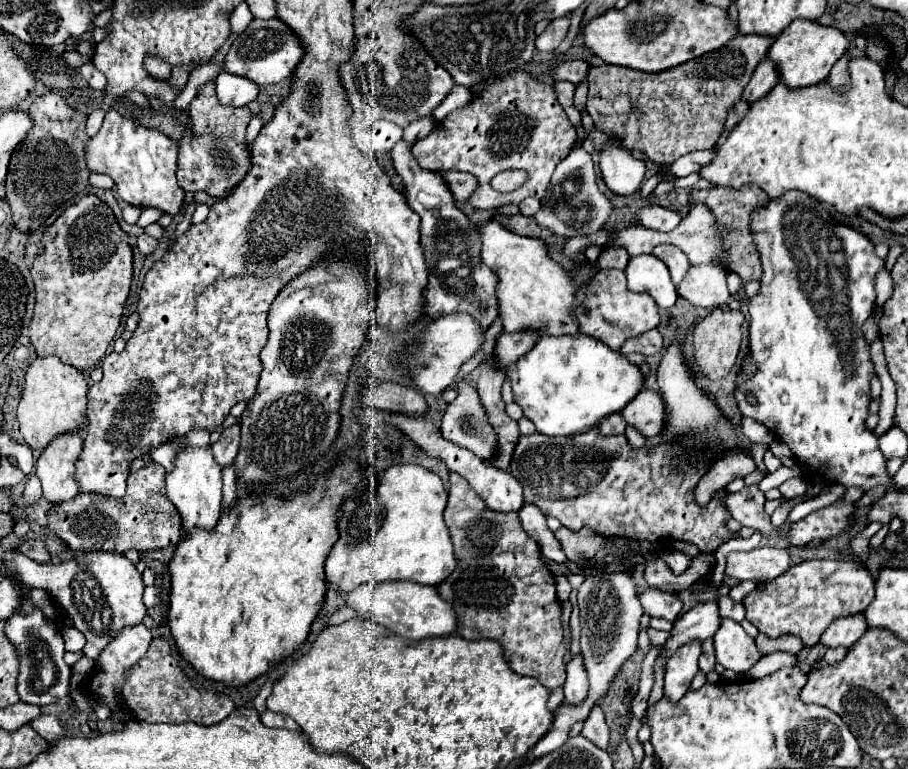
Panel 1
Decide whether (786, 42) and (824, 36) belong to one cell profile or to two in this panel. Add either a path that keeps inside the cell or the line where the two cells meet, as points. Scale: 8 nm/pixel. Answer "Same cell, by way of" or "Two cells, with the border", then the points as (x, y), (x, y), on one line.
Same cell, by way of (790, 49), (804, 42)

